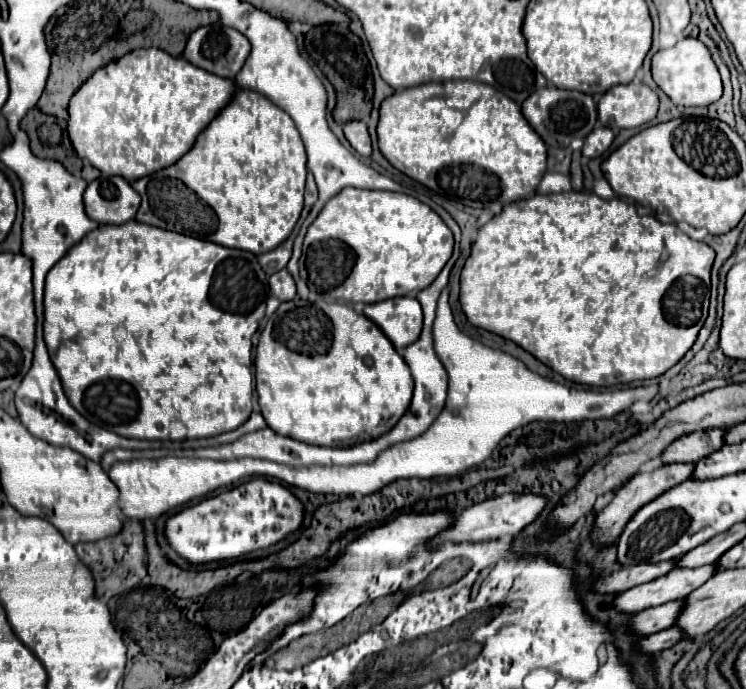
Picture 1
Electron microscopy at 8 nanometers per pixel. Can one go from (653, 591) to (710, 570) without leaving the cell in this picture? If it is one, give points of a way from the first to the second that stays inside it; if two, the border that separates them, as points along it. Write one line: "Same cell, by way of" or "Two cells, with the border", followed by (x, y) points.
Same cell, by way of (680, 578)

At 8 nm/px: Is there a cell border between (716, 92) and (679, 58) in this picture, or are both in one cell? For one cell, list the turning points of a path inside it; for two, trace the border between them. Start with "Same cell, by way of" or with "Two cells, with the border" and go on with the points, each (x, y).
Same cell, by way of (697, 74)

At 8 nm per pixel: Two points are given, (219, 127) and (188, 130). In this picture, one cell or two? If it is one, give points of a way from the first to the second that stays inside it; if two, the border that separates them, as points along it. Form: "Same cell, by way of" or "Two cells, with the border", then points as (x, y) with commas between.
Two cells, with the border (182, 157), (186, 155), (190, 148), (194, 147), (200, 132), (205, 131), (206, 126), (216, 117), (216, 114), (221, 112), (223, 107), (230, 102)

